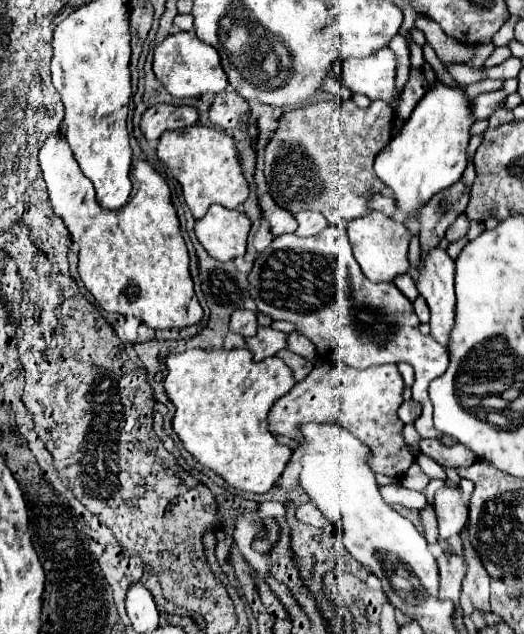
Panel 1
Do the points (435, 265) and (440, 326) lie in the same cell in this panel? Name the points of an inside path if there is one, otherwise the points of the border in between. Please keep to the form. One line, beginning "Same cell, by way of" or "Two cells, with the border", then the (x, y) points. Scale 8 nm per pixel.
Same cell, by way of (448, 295)

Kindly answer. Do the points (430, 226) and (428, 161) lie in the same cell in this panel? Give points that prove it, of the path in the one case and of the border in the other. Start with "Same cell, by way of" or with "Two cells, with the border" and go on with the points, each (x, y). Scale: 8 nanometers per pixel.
Two cells, with the border (416, 218), (419, 216), (421, 209), (425, 208), (425, 205), (428, 205), (429, 201), (437, 193), (452, 188), (454, 184), (462, 180)

